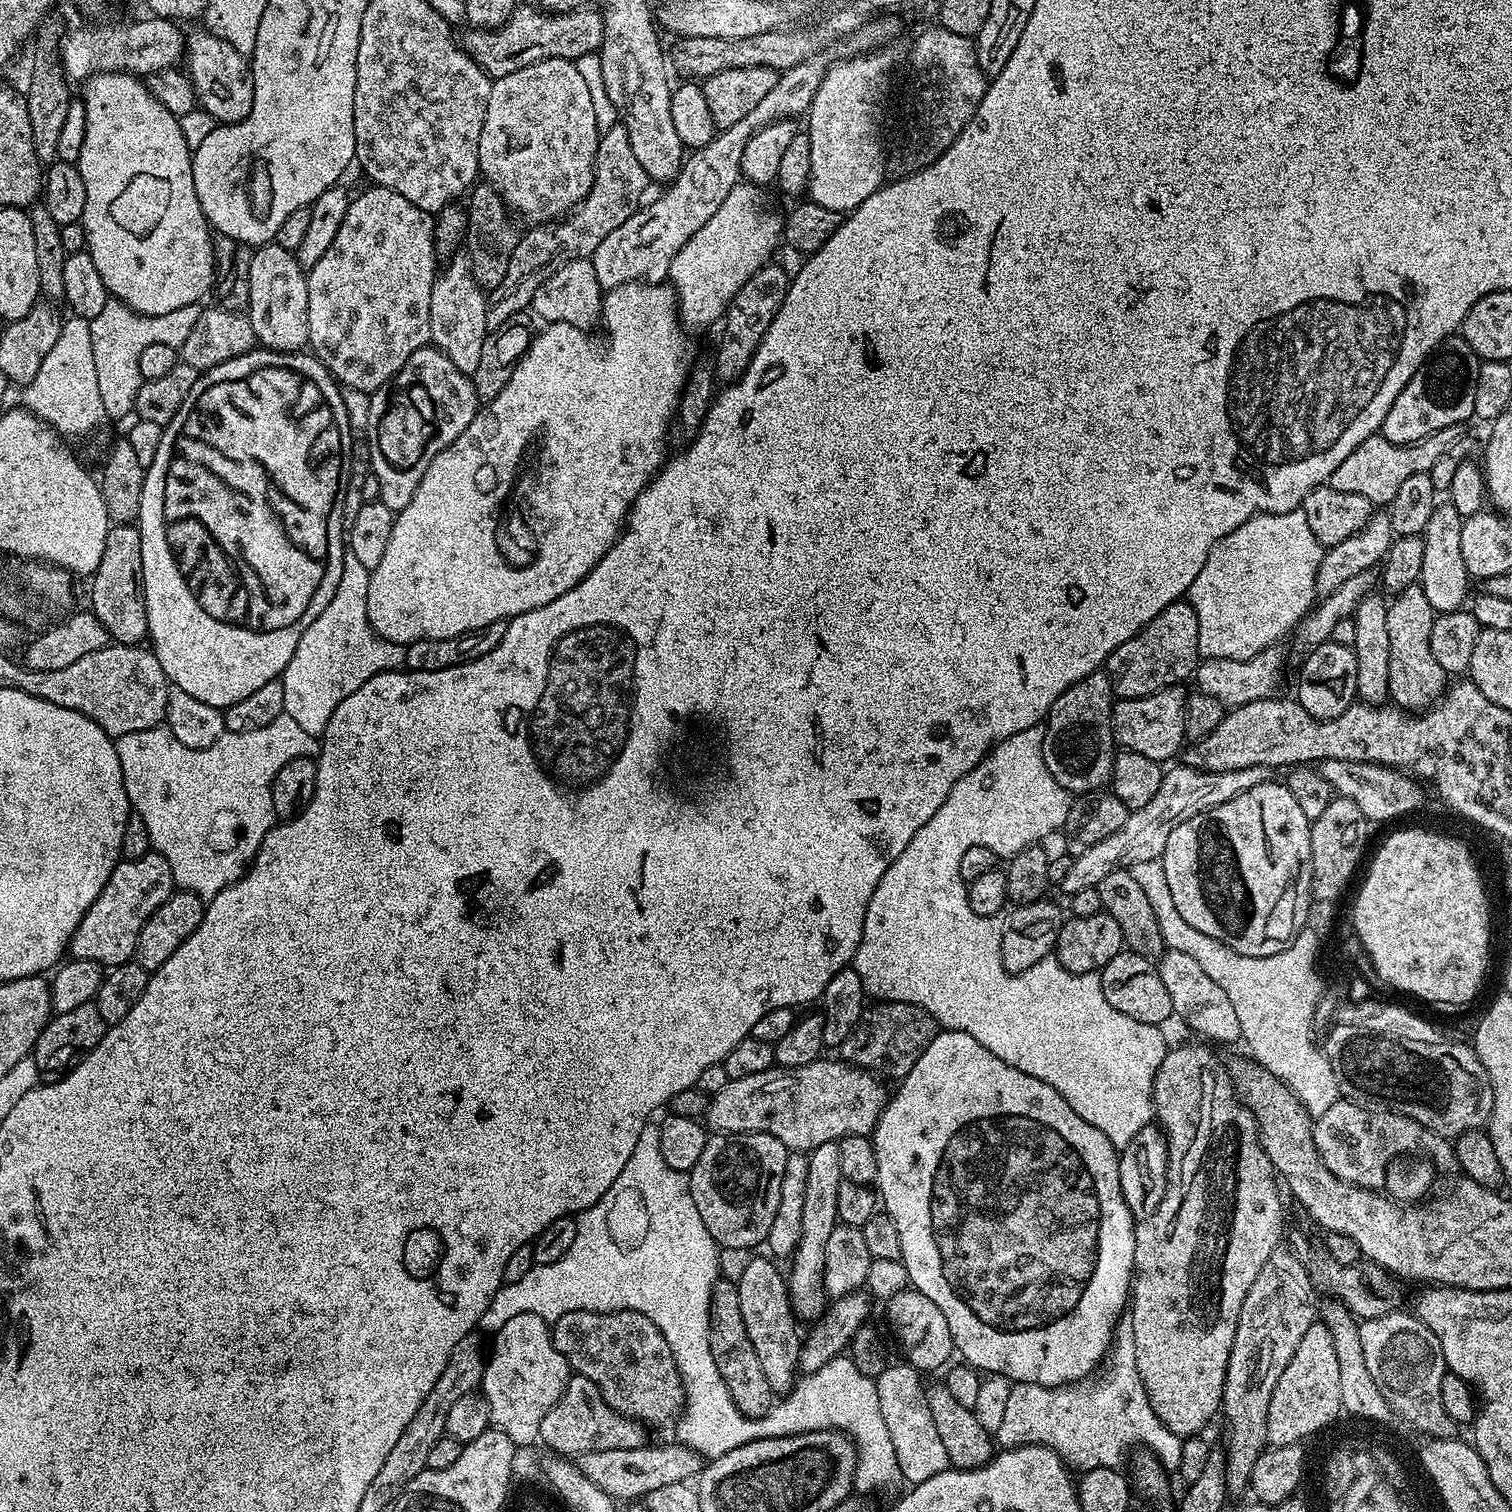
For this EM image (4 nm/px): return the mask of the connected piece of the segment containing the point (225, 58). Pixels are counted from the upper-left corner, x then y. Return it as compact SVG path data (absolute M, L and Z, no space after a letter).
M199 30L186 36L186 75L196 92L199 107L220 124L237 124L254 106L254 78L249 57L238 54L230 42L222 42L213 32Z

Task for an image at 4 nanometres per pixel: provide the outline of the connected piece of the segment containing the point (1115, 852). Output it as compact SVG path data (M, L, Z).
M1250 766L1242 770L1222 770L1221 772L1207 772L1201 768L1168 768L1162 778L1162 786L1158 786L1158 794L1146 802L1146 806L1129 811L1126 822L1122 822L1122 830L1110 834L1110 838L1102 838L1094 846L1086 849L1081 856L1075 857L1066 878L1058 885L1059 891L1065 892L1065 897L1078 894L1078 890L1095 888L1106 874L1113 868L1127 868L1131 870L1138 862L1150 862L1163 857L1166 850L1166 838L1174 831L1174 826L1194 818L1194 814L1202 814L1214 806L1222 806L1222 802L1230 802L1238 794L1250 790L1259 784L1267 784L1273 779L1271 768Z

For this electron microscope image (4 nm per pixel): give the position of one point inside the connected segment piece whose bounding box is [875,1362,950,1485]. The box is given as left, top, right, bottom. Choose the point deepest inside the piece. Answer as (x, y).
(903, 1399)

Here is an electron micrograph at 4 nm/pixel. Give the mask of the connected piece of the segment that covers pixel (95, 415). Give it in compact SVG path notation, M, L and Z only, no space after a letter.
M69 315L67 319L61 323L54 350L46 354L44 365L38 370L38 374L34 374L31 382L22 388L23 407L33 412L45 424L55 428L64 438L88 436L106 420L101 395L98 394L89 320L74 315Z

